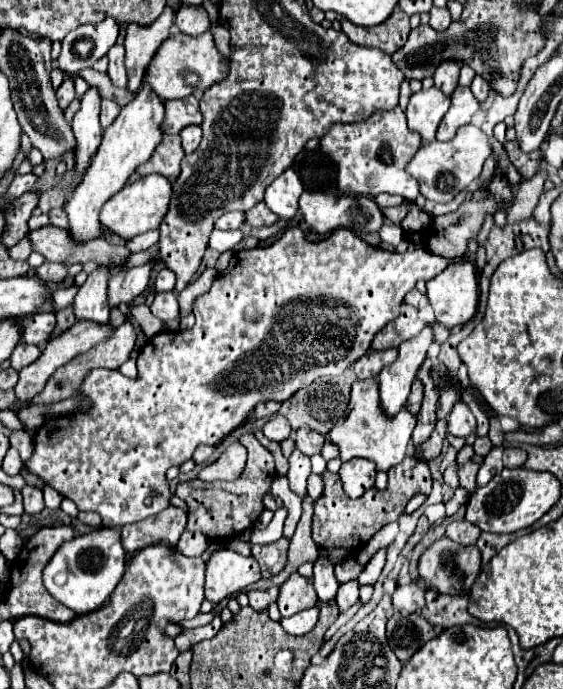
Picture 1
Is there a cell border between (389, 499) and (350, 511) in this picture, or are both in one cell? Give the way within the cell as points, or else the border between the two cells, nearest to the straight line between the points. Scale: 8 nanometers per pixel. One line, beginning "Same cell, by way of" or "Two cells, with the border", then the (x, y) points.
Same cell, by way of (369, 512)

